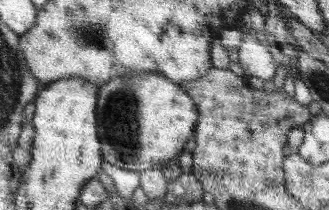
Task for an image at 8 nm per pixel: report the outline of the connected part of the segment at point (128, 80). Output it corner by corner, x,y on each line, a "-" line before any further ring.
153,72
123,74
104,83
98,88
97,109
99,131
103,131
103,159
135,172
159,168
161,163
177,157
189,137
195,135
199,119
194,98
181,84

